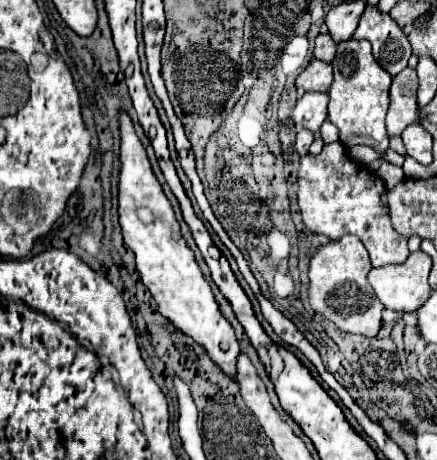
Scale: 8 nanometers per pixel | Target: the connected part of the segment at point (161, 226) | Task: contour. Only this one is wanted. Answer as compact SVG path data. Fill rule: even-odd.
M120 113L120 173L118 173L118 221L122 227L124 243L136 255L136 269L142 283L158 303L158 311L174 323L176 329L190 335L200 343L210 359L230 377L236 375L236 357L240 345L236 341L232 325L222 317L218 303L206 283L200 267L194 261L194 253L186 245L180 225L174 217L172 205L166 199L158 179L152 173L146 151L136 135L134 123L128 113Z

